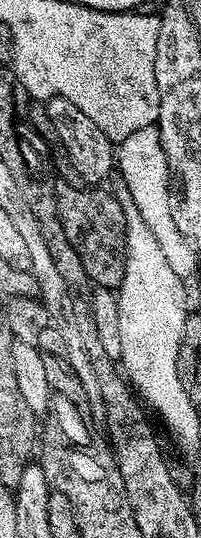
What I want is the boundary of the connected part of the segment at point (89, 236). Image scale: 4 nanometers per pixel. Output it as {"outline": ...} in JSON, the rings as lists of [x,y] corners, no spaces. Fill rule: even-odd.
{"outline":[[[67,183],[63,187],[62,184],[55,192],[61,229],[65,229],[69,245],[77,249],[77,257],[81,257],[81,265],[85,265],[85,273],[92,284],[118,289],[125,277],[127,260],[127,226],[123,207],[111,191],[99,191],[103,189],[95,185],[78,186]]]}

